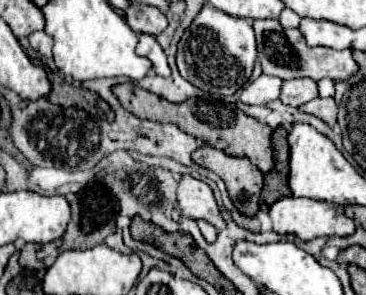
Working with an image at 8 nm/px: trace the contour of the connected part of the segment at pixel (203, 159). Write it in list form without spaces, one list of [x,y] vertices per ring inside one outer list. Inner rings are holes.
[[[204,145],[192,153],[192,161],[214,171],[220,179],[224,179],[230,199],[242,213],[258,213],[260,191],[264,183],[262,173],[256,165],[250,163],[248,157],[232,157],[220,149]]]

